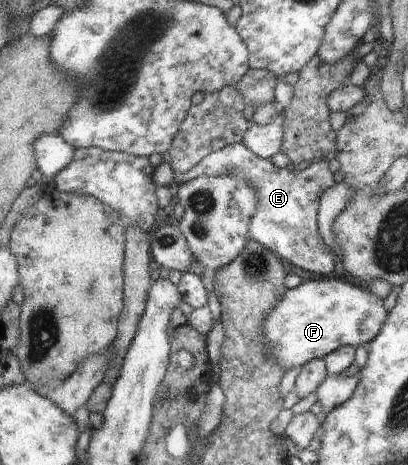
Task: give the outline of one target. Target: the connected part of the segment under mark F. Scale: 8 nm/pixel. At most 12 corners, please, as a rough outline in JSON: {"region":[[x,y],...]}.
{"region":[[342,277],[304,280],[266,318],[284,368],[371,343],[383,301]]}

